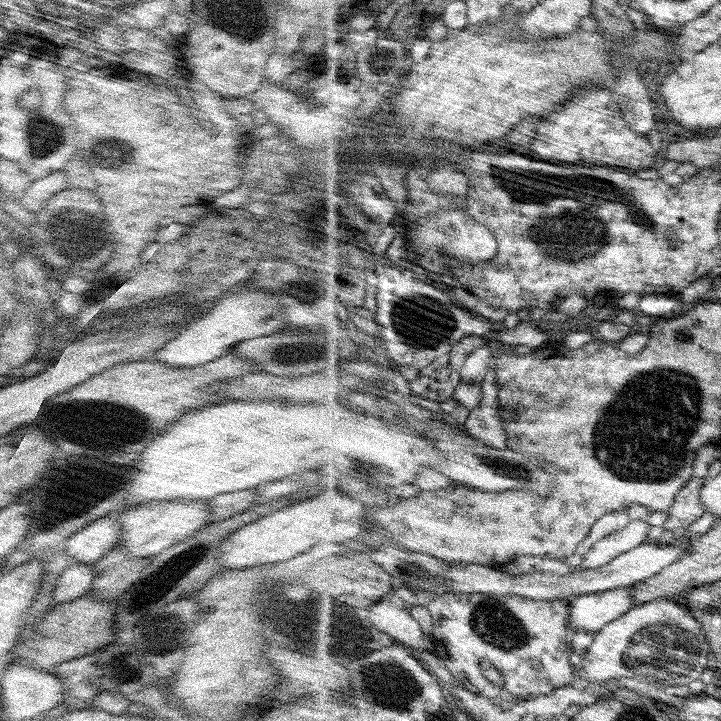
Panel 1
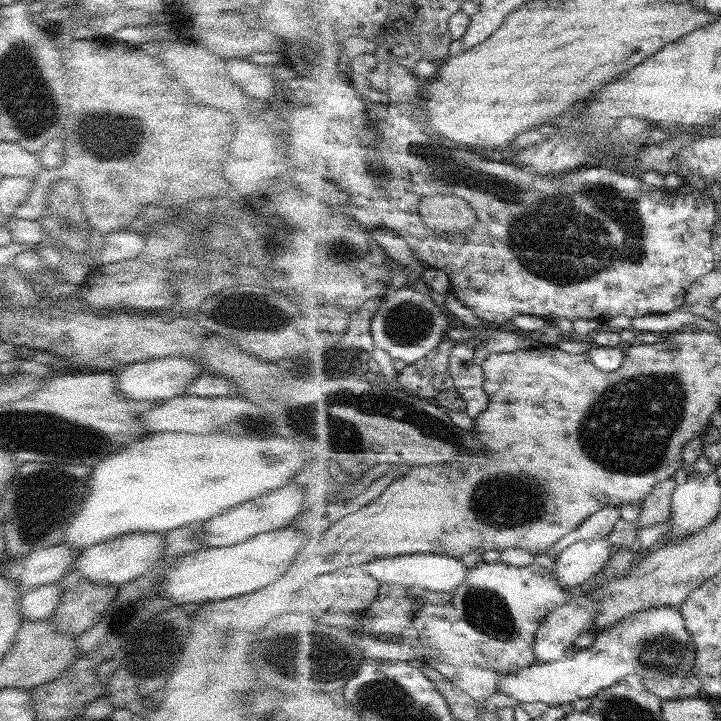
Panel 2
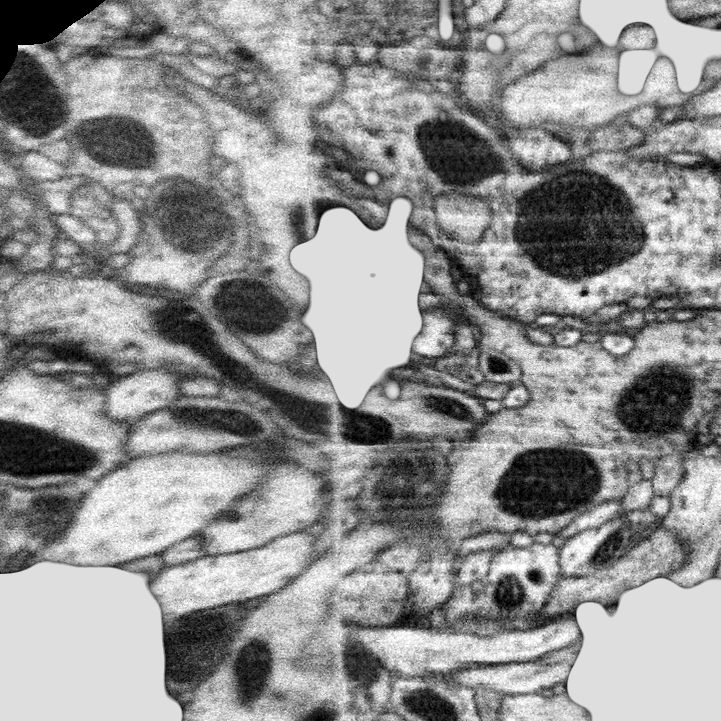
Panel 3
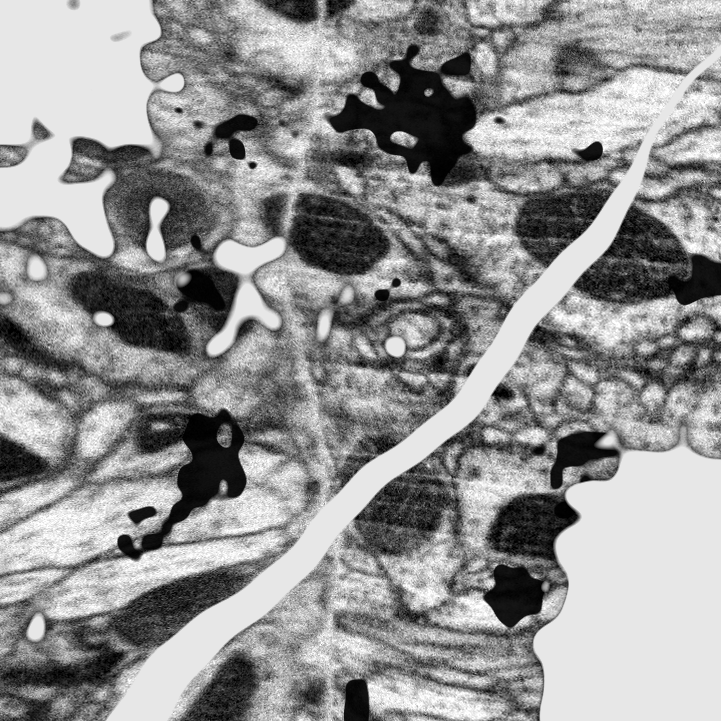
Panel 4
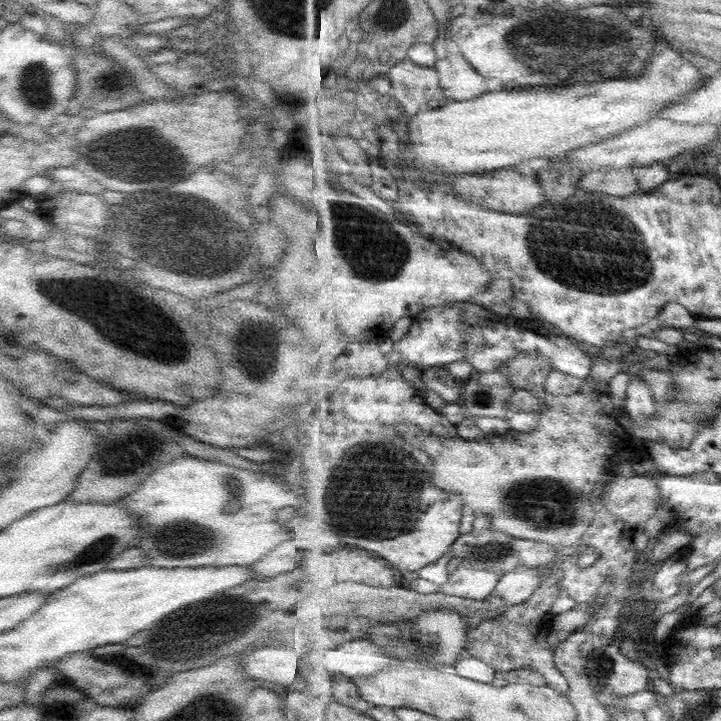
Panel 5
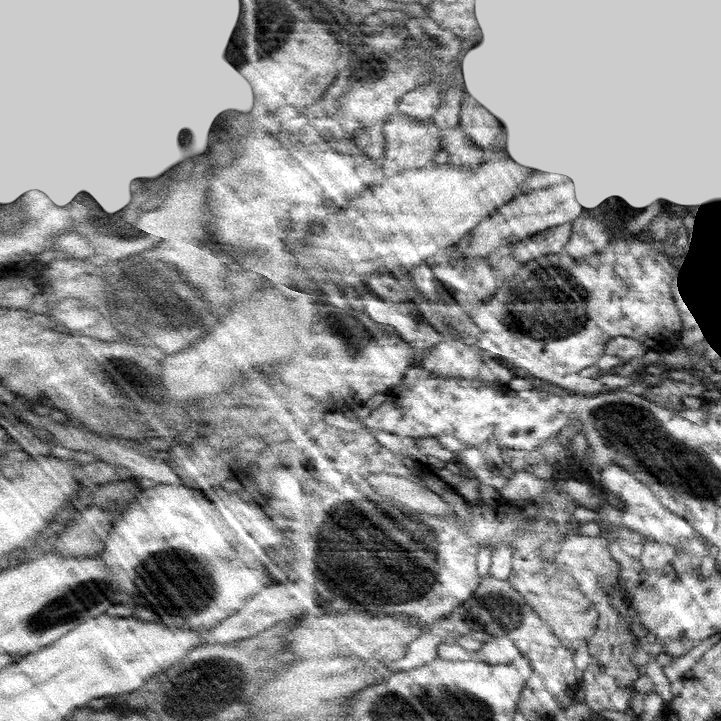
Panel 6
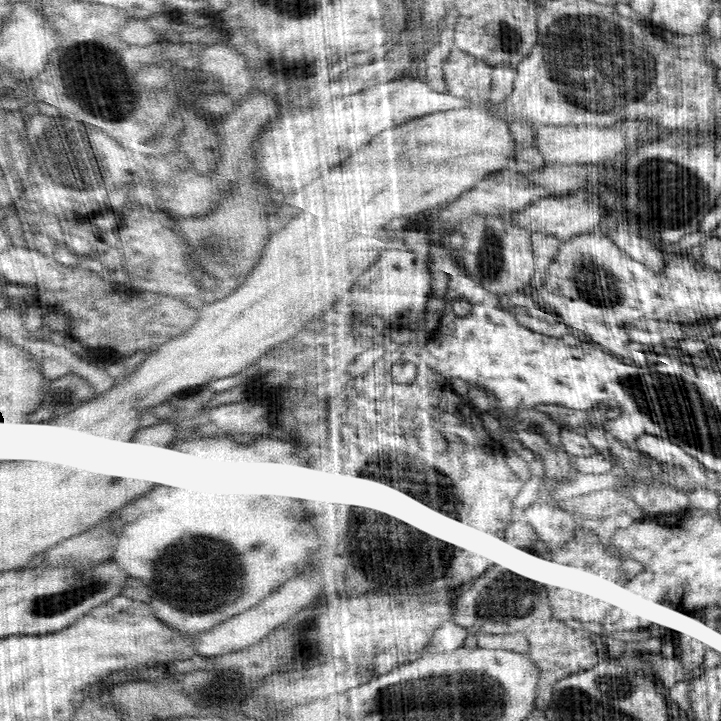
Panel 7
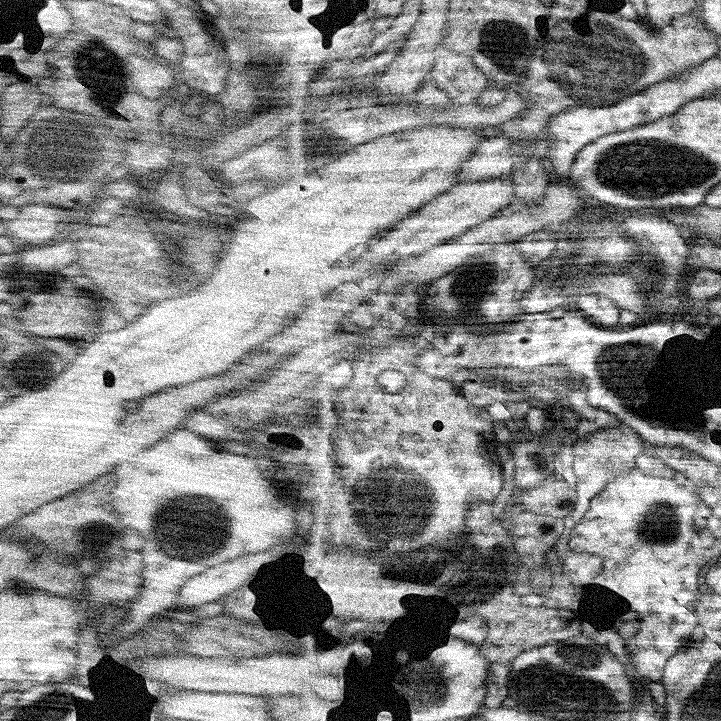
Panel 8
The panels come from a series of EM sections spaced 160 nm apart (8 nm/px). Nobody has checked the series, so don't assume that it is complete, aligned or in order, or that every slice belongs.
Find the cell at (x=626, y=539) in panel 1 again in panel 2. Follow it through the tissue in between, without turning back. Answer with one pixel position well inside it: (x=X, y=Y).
(x=573, y=571)

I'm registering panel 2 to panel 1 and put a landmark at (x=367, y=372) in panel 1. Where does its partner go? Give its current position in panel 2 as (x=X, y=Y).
(x=355, y=381)

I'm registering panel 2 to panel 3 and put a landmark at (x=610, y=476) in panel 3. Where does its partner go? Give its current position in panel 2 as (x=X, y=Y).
(x=583, y=501)

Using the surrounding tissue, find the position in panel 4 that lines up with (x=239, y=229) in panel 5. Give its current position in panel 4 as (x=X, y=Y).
(x=201, y=199)

